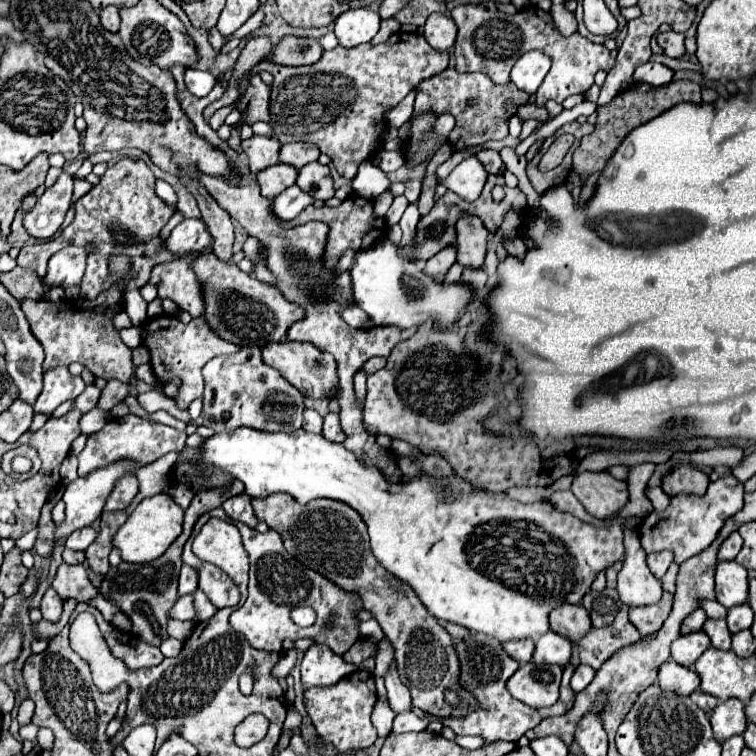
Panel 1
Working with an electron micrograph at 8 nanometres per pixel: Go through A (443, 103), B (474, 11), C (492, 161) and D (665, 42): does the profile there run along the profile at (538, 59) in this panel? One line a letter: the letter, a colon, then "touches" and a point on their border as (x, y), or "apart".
A: touches (519, 89)
B: touches (523, 55)
C: apart
D: apart

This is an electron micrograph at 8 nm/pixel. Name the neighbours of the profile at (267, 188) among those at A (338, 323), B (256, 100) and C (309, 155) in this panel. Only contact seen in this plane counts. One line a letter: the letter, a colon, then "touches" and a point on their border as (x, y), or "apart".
A: touches (261, 193)
B: apart
C: touches (288, 164)

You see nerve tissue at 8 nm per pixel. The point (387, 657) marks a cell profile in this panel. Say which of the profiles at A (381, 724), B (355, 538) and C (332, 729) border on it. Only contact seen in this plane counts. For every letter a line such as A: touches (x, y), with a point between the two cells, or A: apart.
A: touches (383, 701)
B: touches (393, 648)
C: touches (375, 685)

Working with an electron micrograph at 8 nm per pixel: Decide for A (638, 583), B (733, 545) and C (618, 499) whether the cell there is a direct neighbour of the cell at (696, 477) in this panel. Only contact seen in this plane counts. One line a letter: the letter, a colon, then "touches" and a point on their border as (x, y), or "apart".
A: apart
B: apart
C: apart

